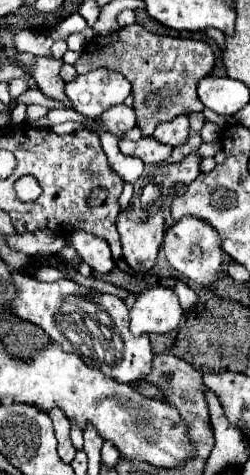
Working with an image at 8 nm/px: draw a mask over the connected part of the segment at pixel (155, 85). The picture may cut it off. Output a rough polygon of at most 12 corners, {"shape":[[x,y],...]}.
{"shape":[[133,24],[95,36],[77,74],[107,68],[133,88],[143,136],[203,112],[207,42]]}

